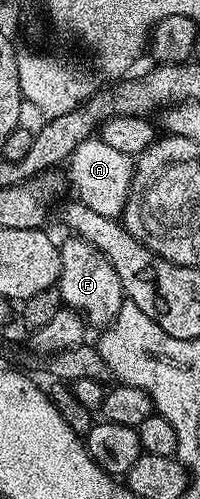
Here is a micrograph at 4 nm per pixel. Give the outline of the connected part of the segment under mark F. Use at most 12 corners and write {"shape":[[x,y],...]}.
{"shape":[[69,235],[56,288],[86,326],[108,327],[126,300],[103,251]]}

